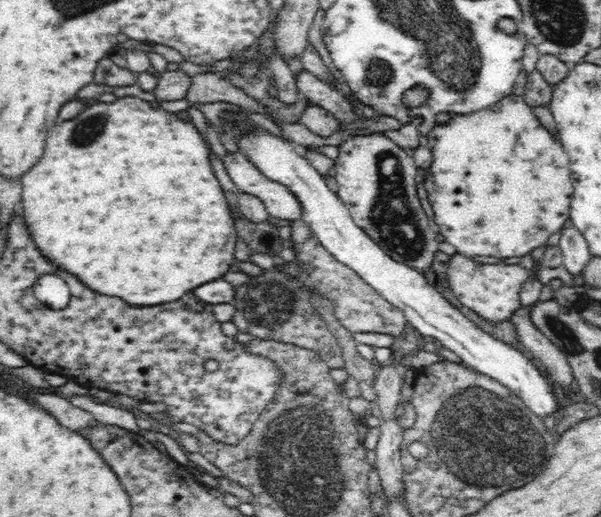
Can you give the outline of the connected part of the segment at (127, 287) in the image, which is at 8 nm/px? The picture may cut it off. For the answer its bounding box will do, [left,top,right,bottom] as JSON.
[20,96,235,306]

